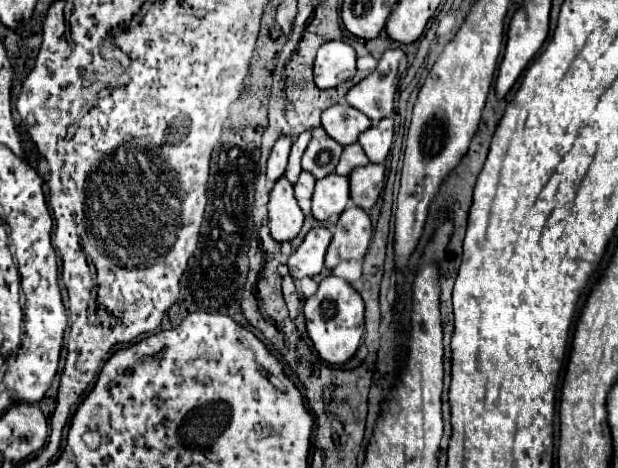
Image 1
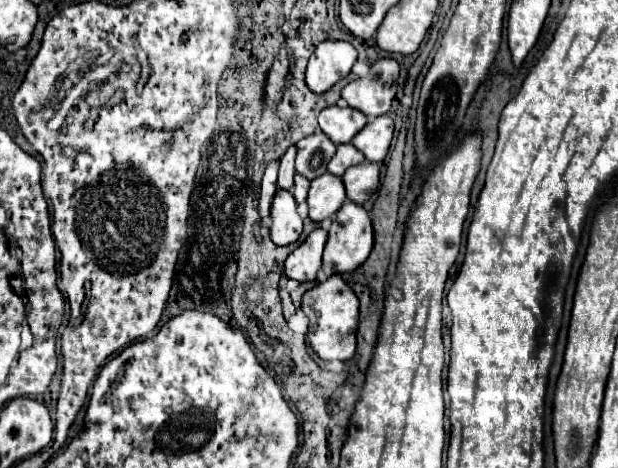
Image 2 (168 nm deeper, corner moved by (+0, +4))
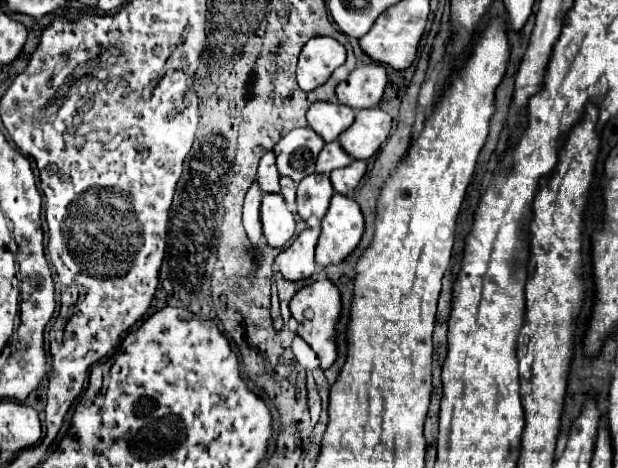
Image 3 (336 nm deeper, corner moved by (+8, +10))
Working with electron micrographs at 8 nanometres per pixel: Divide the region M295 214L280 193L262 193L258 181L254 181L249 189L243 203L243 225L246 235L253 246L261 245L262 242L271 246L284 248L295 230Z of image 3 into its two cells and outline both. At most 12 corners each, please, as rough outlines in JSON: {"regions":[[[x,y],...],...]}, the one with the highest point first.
{"regions":[[[258,181],[243,203],[243,225],[253,246],[264,242],[263,193]],[[263,193],[263,239],[284,248],[295,214],[280,193]]]}

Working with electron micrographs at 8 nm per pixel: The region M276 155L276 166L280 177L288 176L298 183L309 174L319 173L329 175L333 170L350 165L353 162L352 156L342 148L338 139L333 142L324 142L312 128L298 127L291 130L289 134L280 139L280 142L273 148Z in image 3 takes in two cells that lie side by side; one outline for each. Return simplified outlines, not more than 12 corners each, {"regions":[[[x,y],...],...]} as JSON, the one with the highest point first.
{"regions":[[[310,127],[291,130],[273,148],[280,177],[315,173],[327,142]],[[338,139],[327,142],[315,173],[329,175],[350,165],[352,156]]]}

